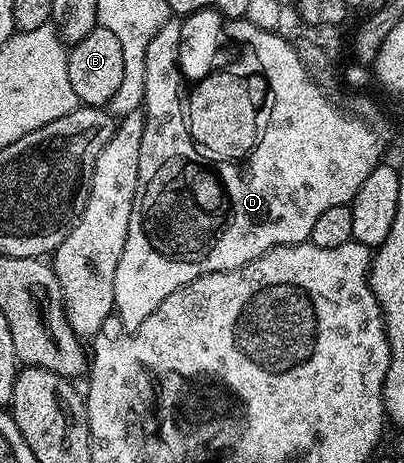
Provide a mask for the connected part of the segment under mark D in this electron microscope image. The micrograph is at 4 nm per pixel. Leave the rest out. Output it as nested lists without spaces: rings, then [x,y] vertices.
[[[178,19],[167,20],[165,26],[161,26],[161,30],[157,30],[157,34],[149,42],[145,54],[145,94],[143,95],[142,109],[147,113],[147,117],[145,118],[145,134],[141,134],[137,194],[133,202],[133,214],[129,218],[129,234],[125,238],[125,250],[121,252],[121,262],[117,264],[117,278],[113,284],[115,291],[114,315],[118,316],[123,327],[128,330],[141,326],[141,322],[145,322],[145,318],[149,318],[149,314],[153,314],[153,310],[157,310],[157,306],[161,306],[161,302],[165,302],[165,298],[169,298],[169,294],[173,294],[173,290],[177,290],[205,274],[240,268],[257,258],[261,258],[261,254],[274,248],[310,241],[311,231],[317,218],[321,218],[321,214],[325,214],[325,210],[329,210],[333,206],[350,204],[351,199],[357,194],[357,190],[361,190],[361,182],[365,182],[365,178],[369,178],[369,174],[373,174],[373,170],[381,162],[381,159],[376,155],[374,136],[371,136],[371,132],[368,132],[361,124],[355,123],[354,119],[346,119],[335,104],[333,106],[327,101],[328,93],[320,88],[313,77],[307,73],[301,58],[295,53],[292,41],[286,35],[278,32],[266,32],[249,22],[244,23],[243,28],[244,41],[242,43],[246,47],[257,50],[263,48],[263,44],[267,44],[268,38],[271,40],[271,60],[263,60],[263,68],[267,68],[267,76],[271,76],[271,84],[275,84],[275,148],[259,148],[259,152],[255,152],[255,160],[251,160],[251,164],[247,164],[247,168],[223,168],[223,164],[207,164],[207,160],[203,160],[203,156],[195,156],[195,148],[191,148],[191,144],[187,144],[187,132],[183,132],[183,122],[175,120],[175,112],[171,112],[171,108],[179,108],[179,104],[175,104],[175,72],[171,72],[171,60],[175,60],[175,43],[179,40],[179,27],[180,21]]]

